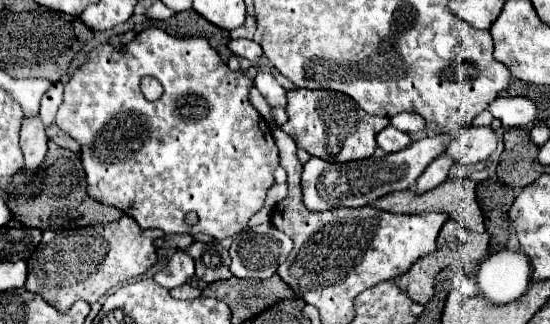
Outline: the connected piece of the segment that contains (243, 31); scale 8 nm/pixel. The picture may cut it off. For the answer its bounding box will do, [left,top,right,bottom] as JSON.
[231,16,256,39]

